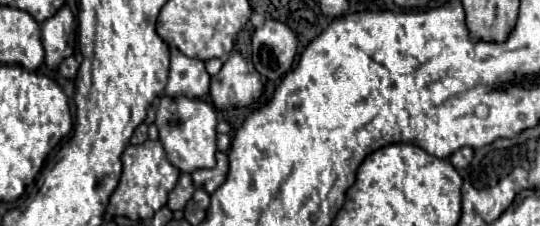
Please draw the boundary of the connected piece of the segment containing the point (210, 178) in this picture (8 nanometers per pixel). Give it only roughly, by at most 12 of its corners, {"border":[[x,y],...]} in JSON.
{"border":[[217,152],[217,166],[195,170],[193,184],[211,194],[229,172],[227,154]]}

